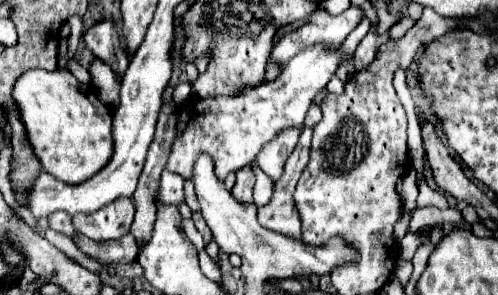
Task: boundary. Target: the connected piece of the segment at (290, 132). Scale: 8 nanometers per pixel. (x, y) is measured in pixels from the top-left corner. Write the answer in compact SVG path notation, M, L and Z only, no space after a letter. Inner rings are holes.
M284 128L284 132L280 132L280 136L276 136L276 140L270 140L260 150L260 154L256 158L256 164L274 182L282 176L284 162L292 154L292 150L296 148L298 138L300 138L300 128Z

